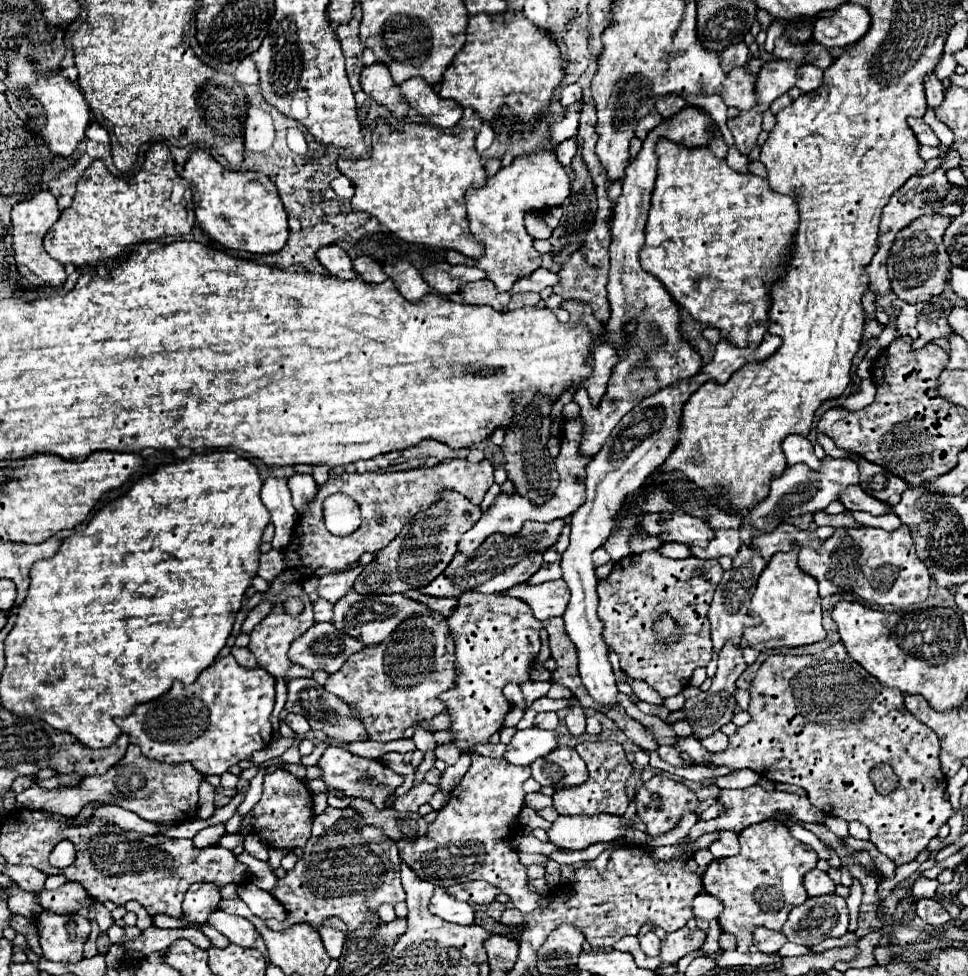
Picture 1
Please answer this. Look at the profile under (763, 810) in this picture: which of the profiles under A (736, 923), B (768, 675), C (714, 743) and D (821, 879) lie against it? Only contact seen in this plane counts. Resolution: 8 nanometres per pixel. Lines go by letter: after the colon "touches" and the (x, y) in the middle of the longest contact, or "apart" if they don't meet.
A: touches (754, 823)
B: touches (816, 806)
C: apart
D: apart

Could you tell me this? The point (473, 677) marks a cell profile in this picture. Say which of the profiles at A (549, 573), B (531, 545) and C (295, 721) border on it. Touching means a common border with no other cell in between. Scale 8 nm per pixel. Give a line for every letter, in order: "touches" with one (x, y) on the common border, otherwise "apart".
A: apart
B: touches (481, 592)
C: apart

